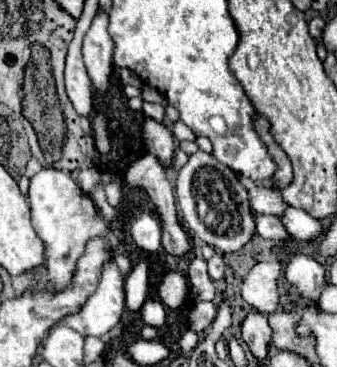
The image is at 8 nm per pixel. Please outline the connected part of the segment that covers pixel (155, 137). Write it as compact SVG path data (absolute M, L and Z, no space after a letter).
M145 118L143 122L143 142L147 146L149 152L153 152L163 166L169 166L173 160L173 134L171 130L153 120L153 118Z

